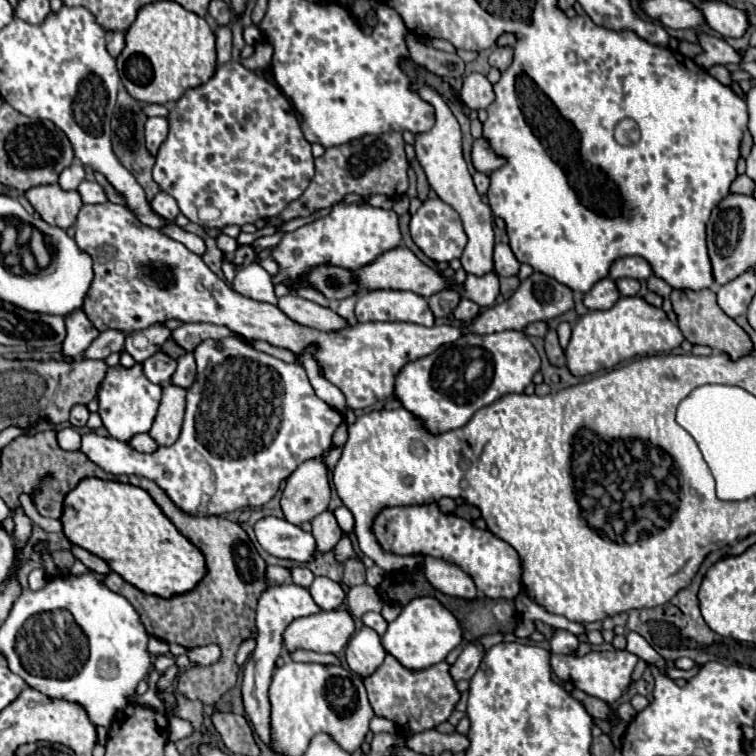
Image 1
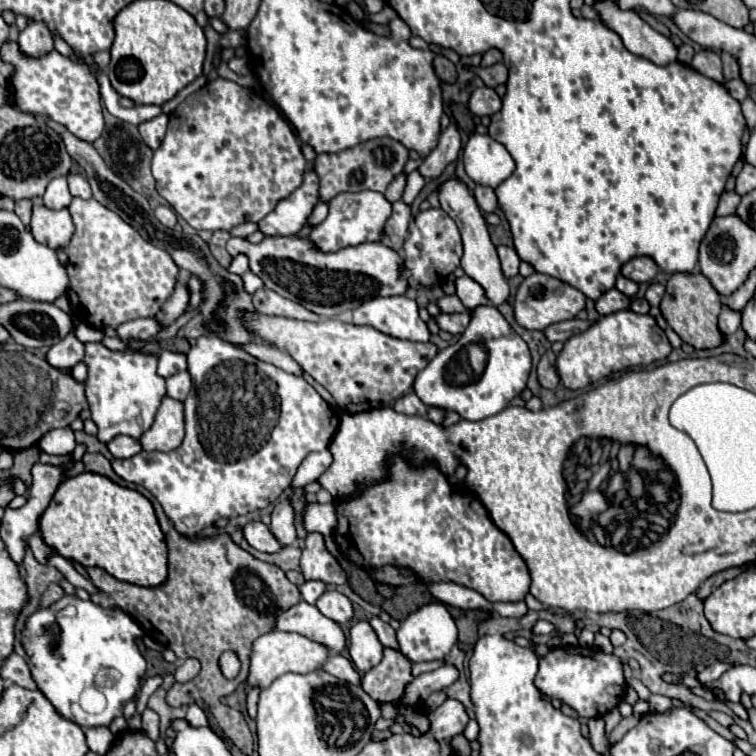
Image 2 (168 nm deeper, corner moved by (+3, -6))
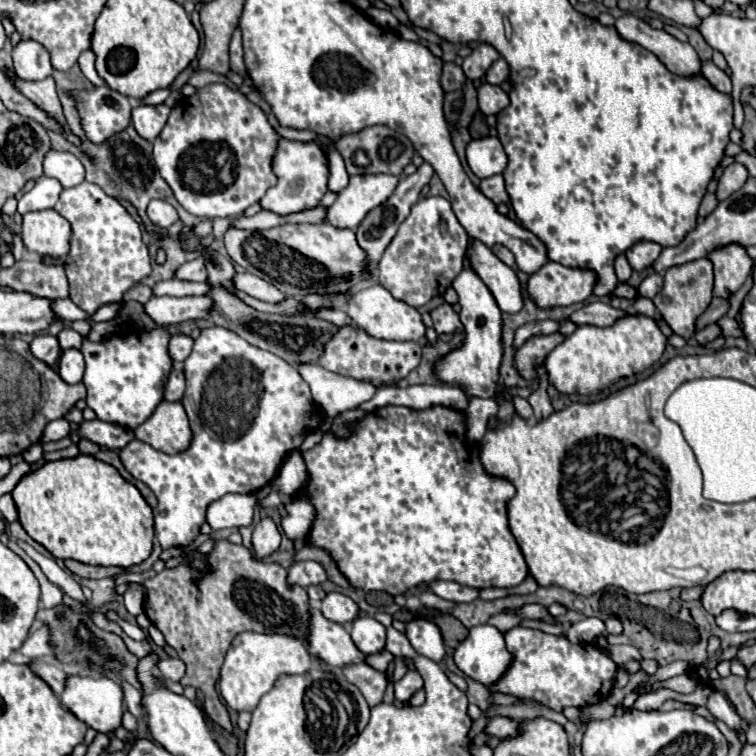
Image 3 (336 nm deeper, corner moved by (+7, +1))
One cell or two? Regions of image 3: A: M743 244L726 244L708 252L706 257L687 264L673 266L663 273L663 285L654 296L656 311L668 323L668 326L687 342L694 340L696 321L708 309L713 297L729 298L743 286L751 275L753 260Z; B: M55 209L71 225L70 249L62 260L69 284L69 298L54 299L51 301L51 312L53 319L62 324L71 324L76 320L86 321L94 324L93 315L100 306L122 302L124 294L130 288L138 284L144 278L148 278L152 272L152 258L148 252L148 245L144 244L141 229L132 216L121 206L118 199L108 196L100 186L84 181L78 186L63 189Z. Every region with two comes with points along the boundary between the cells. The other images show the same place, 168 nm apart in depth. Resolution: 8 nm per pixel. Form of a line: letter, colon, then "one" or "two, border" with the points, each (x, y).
A: two, border (707, 257), (712, 265), (713, 293), (715, 295)
B: two, border (69, 299), (80, 307), (90, 315)

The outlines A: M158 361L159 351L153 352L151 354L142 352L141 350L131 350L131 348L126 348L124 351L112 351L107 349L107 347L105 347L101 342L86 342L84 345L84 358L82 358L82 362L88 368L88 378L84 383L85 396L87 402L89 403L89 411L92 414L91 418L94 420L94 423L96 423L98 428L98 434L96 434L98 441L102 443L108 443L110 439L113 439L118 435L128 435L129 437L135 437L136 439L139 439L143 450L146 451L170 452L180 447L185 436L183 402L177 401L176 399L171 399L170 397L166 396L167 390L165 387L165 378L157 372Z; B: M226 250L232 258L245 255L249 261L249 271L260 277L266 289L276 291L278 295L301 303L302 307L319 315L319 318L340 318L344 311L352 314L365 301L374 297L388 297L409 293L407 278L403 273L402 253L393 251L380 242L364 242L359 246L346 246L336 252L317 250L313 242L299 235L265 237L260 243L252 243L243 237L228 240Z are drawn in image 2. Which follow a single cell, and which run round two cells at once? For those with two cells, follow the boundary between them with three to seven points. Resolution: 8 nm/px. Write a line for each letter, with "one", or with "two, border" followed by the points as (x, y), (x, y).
A: two, border (165, 395), (161, 399), (151, 425), (139, 438)
B: one

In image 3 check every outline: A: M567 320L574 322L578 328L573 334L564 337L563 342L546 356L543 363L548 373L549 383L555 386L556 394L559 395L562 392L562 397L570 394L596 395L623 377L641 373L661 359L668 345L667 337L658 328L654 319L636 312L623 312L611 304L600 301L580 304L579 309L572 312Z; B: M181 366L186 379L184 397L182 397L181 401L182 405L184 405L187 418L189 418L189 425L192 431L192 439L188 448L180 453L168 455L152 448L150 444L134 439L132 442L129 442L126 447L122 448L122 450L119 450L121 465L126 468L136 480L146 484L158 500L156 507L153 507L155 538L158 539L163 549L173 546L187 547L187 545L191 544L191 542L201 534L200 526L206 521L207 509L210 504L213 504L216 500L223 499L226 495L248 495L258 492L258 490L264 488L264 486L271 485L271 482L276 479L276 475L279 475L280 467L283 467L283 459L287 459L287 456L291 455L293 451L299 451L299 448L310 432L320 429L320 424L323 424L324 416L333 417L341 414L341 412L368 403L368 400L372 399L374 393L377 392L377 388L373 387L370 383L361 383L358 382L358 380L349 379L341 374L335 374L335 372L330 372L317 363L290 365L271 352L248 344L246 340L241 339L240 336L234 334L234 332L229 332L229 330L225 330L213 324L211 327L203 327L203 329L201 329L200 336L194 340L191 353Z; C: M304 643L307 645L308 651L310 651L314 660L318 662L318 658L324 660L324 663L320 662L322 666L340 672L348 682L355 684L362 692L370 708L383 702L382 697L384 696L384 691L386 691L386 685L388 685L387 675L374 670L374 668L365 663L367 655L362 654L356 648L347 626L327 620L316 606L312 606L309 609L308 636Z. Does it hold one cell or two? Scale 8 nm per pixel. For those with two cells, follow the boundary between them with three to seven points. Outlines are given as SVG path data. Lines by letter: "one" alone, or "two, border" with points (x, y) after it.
A: two, border (627, 314), (618, 317), (610, 325), (580, 324), (577, 326)
B: two, border (295, 365), (297, 373), (307, 384), (311, 397), (324, 415)
C: two, border (364, 662), (345, 663), (337, 670)

